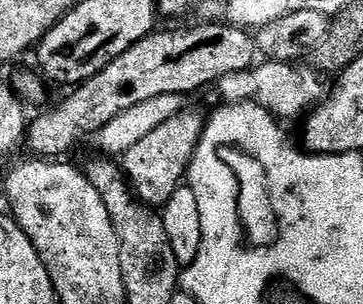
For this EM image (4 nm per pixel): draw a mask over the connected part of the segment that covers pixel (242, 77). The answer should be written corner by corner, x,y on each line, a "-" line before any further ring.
262,62
243,72
228,74
218,81
216,91
226,99
223,101
227,105
253,102
282,122
294,120
297,116
302,118
321,104
328,92
328,84
325,84
312,69
302,67
306,66
299,66
297,63

